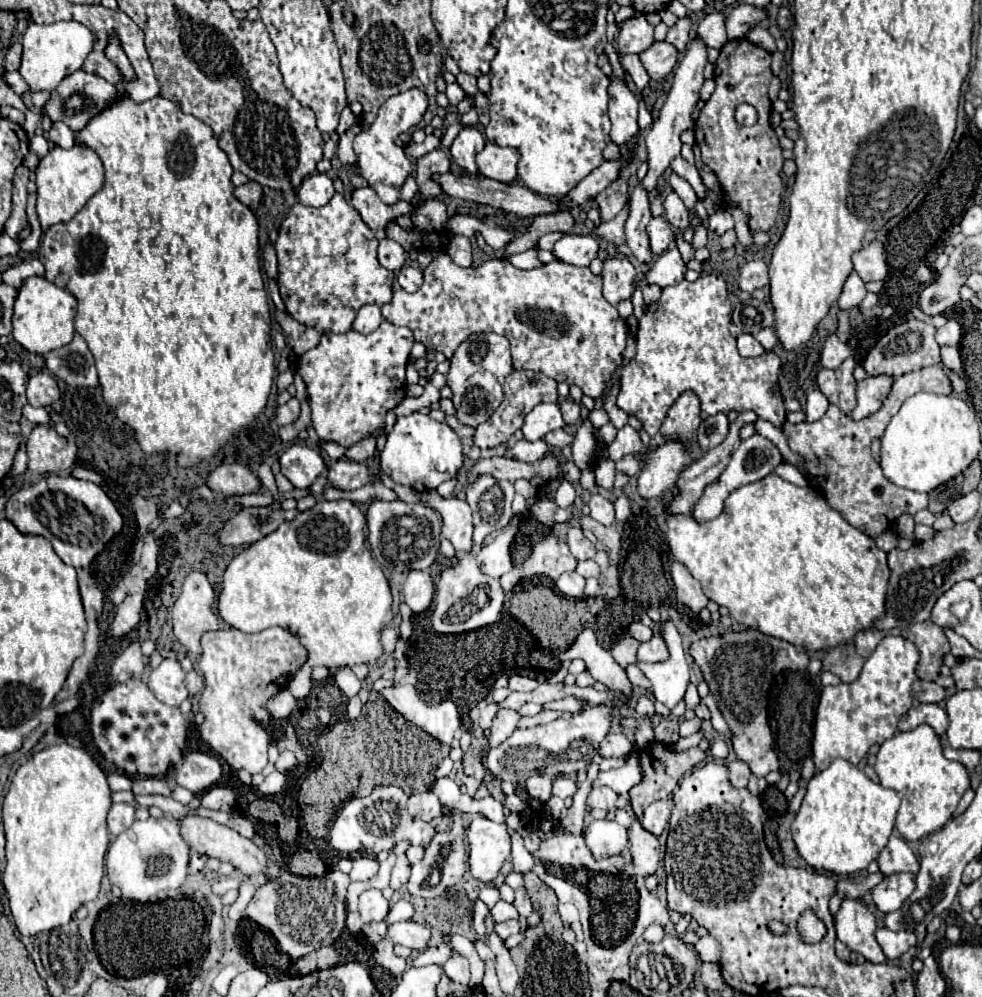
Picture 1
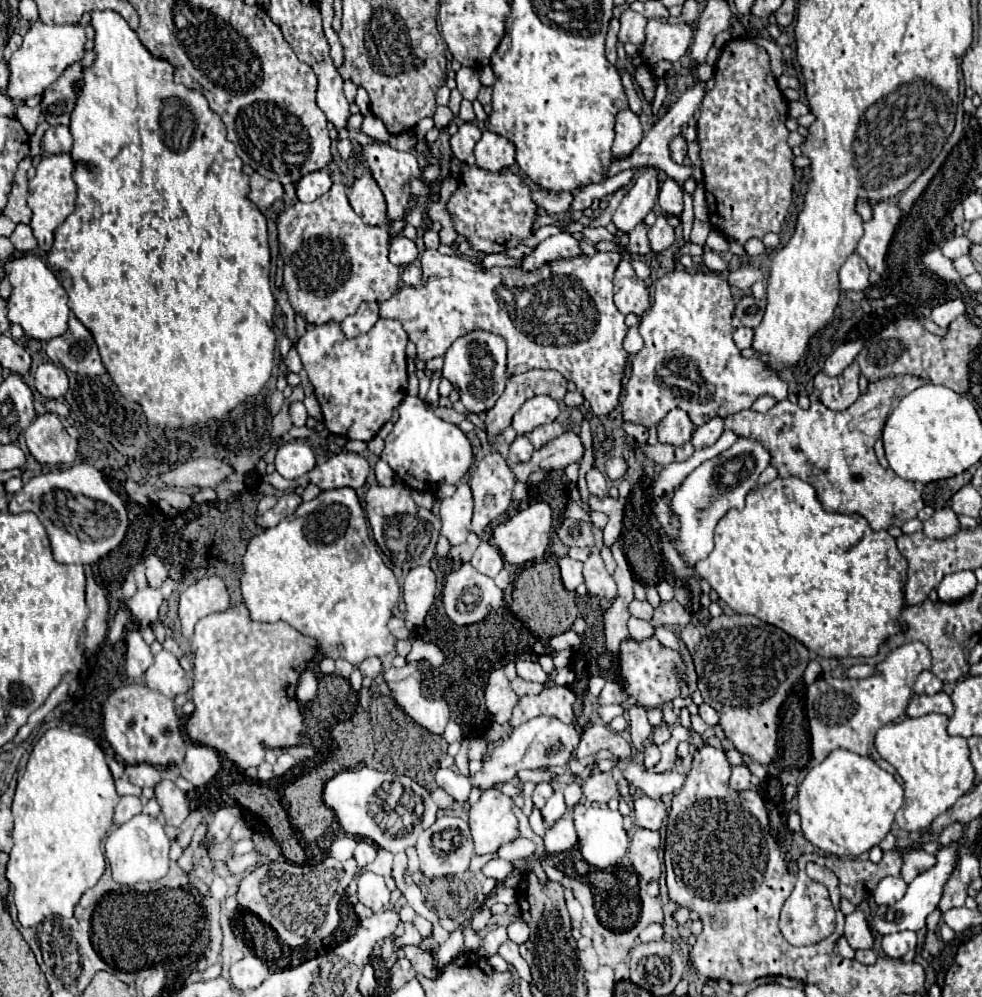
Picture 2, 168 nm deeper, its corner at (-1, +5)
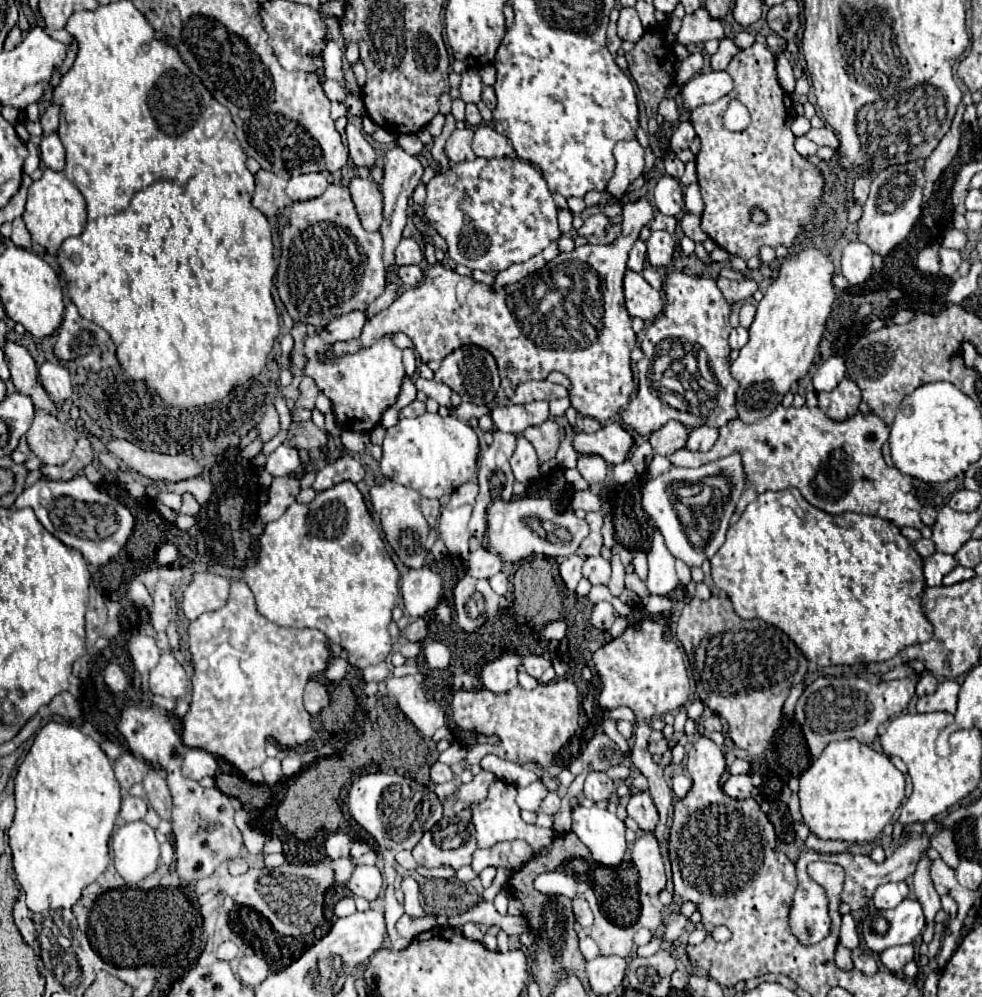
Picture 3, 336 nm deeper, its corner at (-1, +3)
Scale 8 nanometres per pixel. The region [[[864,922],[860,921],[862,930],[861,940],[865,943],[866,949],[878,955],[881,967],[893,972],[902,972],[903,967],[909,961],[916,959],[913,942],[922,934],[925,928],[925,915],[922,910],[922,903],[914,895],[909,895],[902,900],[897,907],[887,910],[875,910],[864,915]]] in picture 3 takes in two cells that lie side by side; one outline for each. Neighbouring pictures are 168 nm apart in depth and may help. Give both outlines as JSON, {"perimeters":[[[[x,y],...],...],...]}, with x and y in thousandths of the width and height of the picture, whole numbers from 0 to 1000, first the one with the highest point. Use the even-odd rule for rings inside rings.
{"perimeters":[[[[929,897],[913,910],[888,914],[880,921],[875,926],[877,943],[891,958],[909,948],[930,947],[942,931],[939,906]]],[[[930,947],[909,948],[894,957],[897,970],[909,975],[919,975],[926,964],[933,962]]]]}

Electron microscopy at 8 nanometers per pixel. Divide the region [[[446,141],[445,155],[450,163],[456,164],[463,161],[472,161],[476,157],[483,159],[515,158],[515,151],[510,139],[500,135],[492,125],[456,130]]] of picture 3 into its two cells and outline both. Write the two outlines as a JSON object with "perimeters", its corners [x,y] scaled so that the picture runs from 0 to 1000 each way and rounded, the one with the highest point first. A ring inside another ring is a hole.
{"perimeters":[[[[490,124],[484,127],[480,148],[485,157],[492,159],[524,158],[524,151],[519,139],[509,135],[501,125]]],[[[473,127],[464,130],[456,137],[454,141],[453,155],[458,159],[458,163],[464,164],[471,161],[481,161],[485,158],[480,148],[484,130]]]]}

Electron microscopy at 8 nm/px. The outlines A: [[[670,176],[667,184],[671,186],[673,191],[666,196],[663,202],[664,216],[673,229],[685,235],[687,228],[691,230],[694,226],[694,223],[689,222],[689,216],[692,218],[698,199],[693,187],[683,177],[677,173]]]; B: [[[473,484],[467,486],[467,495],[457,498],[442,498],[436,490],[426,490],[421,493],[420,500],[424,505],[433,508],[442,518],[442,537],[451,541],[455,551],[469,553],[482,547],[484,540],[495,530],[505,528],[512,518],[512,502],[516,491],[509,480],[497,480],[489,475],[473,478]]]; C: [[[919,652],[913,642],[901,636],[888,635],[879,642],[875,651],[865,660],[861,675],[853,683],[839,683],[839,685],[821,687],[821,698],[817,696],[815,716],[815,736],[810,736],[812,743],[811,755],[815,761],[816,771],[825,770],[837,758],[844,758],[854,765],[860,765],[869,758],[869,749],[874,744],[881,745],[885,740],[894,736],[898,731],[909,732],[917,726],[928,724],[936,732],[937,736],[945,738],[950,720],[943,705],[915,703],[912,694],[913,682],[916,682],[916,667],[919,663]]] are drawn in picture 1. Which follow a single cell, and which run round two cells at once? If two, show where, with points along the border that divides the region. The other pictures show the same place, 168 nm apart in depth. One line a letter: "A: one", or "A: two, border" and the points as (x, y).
A: two, border (673, 191), (682, 202), (691, 213)
B: two, border (464, 496), (471, 511), (473, 525), (471, 540), (473, 548)
C: two, border (915, 703), (897, 722), (898, 730)

